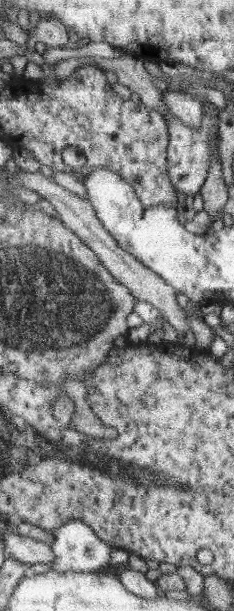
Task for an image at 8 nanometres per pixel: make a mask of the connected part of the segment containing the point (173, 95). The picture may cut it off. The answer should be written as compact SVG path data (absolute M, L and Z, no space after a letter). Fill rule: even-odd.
M165 91L165 104L169 106L169 114L179 117L185 125L199 129L204 121L204 107L200 99L188 96L183 92Z

